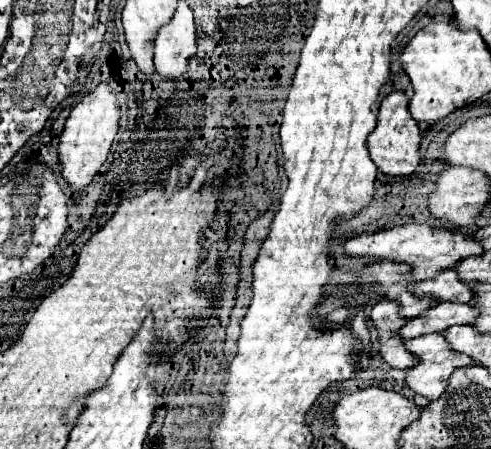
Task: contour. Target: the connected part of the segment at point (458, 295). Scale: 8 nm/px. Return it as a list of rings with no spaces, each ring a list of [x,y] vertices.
[[[445,270],[431,280],[417,282],[413,286],[415,296],[431,296],[435,300],[453,300],[453,302],[469,302],[473,298],[471,286],[463,284],[455,270]]]

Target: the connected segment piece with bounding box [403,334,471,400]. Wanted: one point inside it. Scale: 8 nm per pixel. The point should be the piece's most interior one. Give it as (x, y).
(428, 379)

